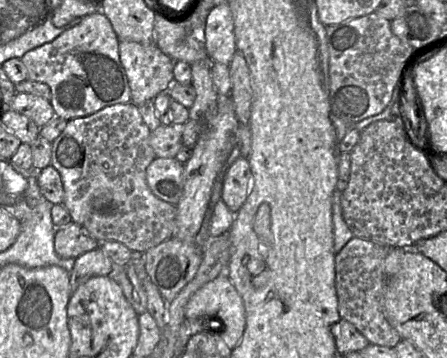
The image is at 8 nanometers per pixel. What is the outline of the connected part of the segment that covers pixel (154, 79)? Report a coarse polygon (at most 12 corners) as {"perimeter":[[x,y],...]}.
{"perimeter":[[120,41],[137,107],[175,82],[175,61],[155,43]]}

